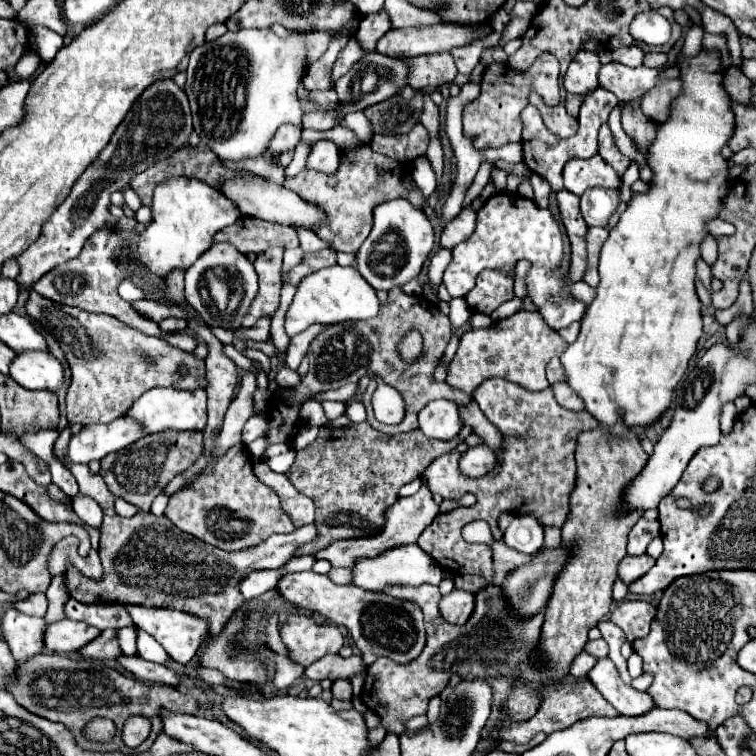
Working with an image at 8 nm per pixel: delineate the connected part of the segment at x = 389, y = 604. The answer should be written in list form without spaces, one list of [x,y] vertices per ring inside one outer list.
[[[315,571],[287,573],[279,579],[275,591],[293,605],[321,613],[327,621],[347,627],[355,645],[363,653],[365,665],[371,665],[379,657],[391,657],[397,663],[409,663],[423,651],[423,613],[419,607],[415,607],[415,603],[393,599],[387,593],[363,591],[355,585],[335,585],[331,579],[327,579],[327,575],[319,575]]]

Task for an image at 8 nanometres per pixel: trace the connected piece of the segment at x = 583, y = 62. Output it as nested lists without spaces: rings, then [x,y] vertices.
[[[577,51],[573,57],[567,73],[565,73],[565,89],[567,93],[587,95],[599,87],[597,73],[599,73],[599,57],[591,51]]]

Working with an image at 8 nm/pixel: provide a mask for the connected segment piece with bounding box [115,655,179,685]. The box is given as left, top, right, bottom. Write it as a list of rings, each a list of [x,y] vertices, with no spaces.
[[[119,655],[115,659],[121,667],[125,667],[127,671],[131,671],[137,679],[141,681],[147,681],[147,683],[159,683],[159,685],[177,685],[179,681],[179,675],[165,667],[165,665],[157,665],[157,663],[151,663],[151,661],[145,661],[141,659],[139,655],[135,657],[125,657],[125,655]]]

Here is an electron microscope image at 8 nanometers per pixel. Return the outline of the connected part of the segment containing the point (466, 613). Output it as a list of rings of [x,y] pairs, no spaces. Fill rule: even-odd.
[[[453,589],[451,593],[443,595],[439,601],[439,611],[443,615],[445,621],[455,623],[455,625],[463,625],[473,611],[475,605],[475,595],[463,589]]]

